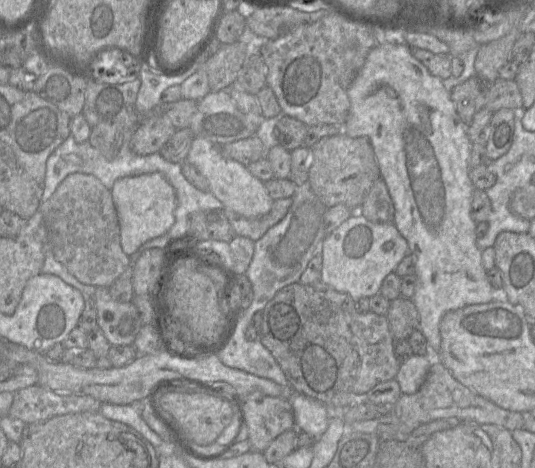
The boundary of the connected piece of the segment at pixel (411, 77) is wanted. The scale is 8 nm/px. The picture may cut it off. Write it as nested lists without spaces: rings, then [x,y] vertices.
[[[401,40],[381,41],[368,54],[364,65],[352,81],[348,89],[350,100],[350,109],[347,119],[343,125],[343,132],[349,137],[367,137],[372,145],[378,167],[380,169],[380,178],[387,186],[389,195],[394,204],[394,225],[399,233],[406,239],[409,247],[409,253],[415,257],[415,276],[416,286],[412,296],[413,304],[419,314],[418,329],[424,335],[429,350],[432,355],[437,355],[440,351],[441,336],[440,322],[442,317],[449,311],[457,310],[468,305],[488,303],[497,297],[504,297],[503,290],[494,289],[487,279],[486,270],[482,266],[482,251],[476,245],[476,222],[471,217],[471,204],[474,193],[474,186],[471,182],[469,172],[469,157],[471,154],[472,142],[468,136],[468,126],[459,117],[456,111],[456,105],[451,99],[449,85],[441,78],[432,75],[429,70],[411,53],[410,46]]]

